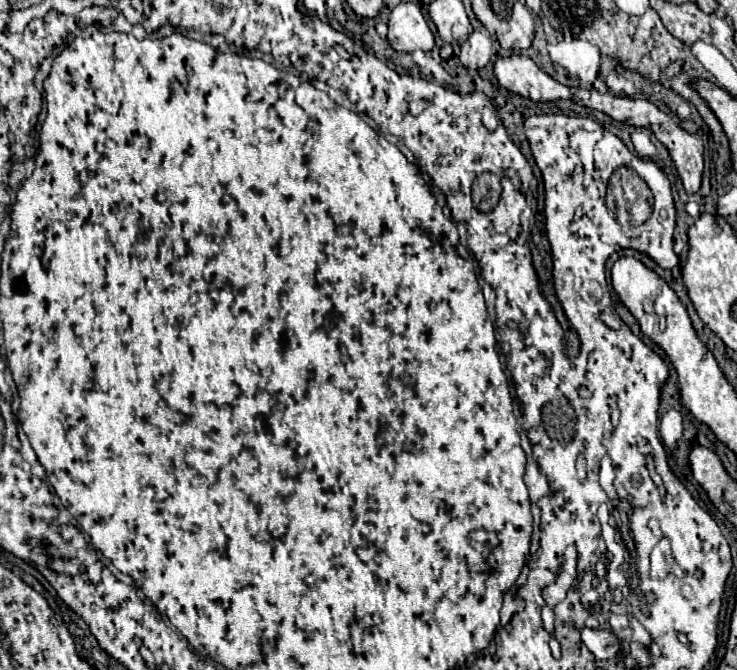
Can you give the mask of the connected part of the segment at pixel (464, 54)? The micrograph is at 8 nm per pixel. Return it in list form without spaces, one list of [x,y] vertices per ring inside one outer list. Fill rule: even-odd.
[[[474,32],[460,52],[460,62],[466,68],[484,68],[492,58],[492,40],[486,32]]]

